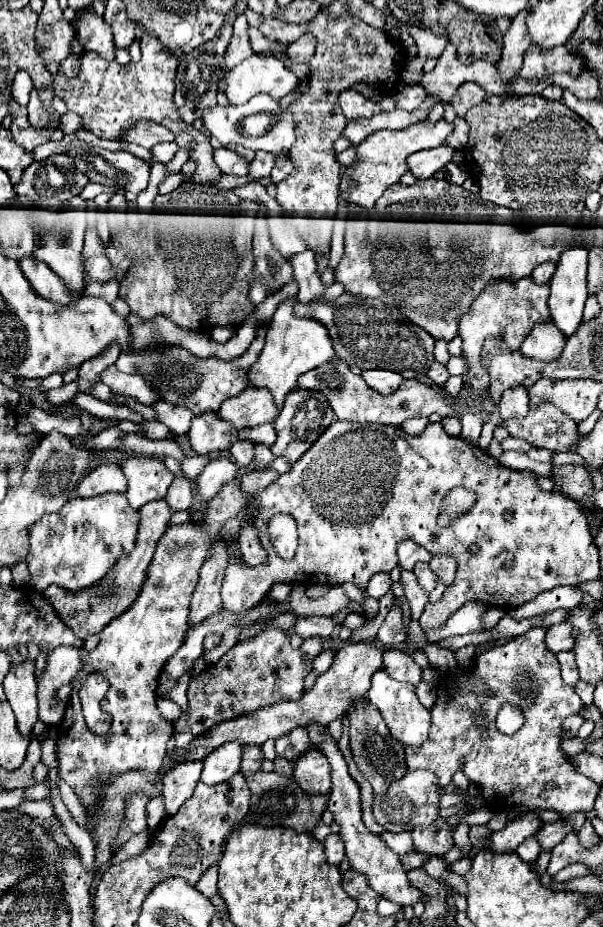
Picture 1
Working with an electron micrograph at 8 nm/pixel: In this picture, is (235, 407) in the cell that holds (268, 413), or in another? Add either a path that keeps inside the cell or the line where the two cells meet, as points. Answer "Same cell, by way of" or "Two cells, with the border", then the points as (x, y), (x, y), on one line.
Same cell, by way of (256, 415)

